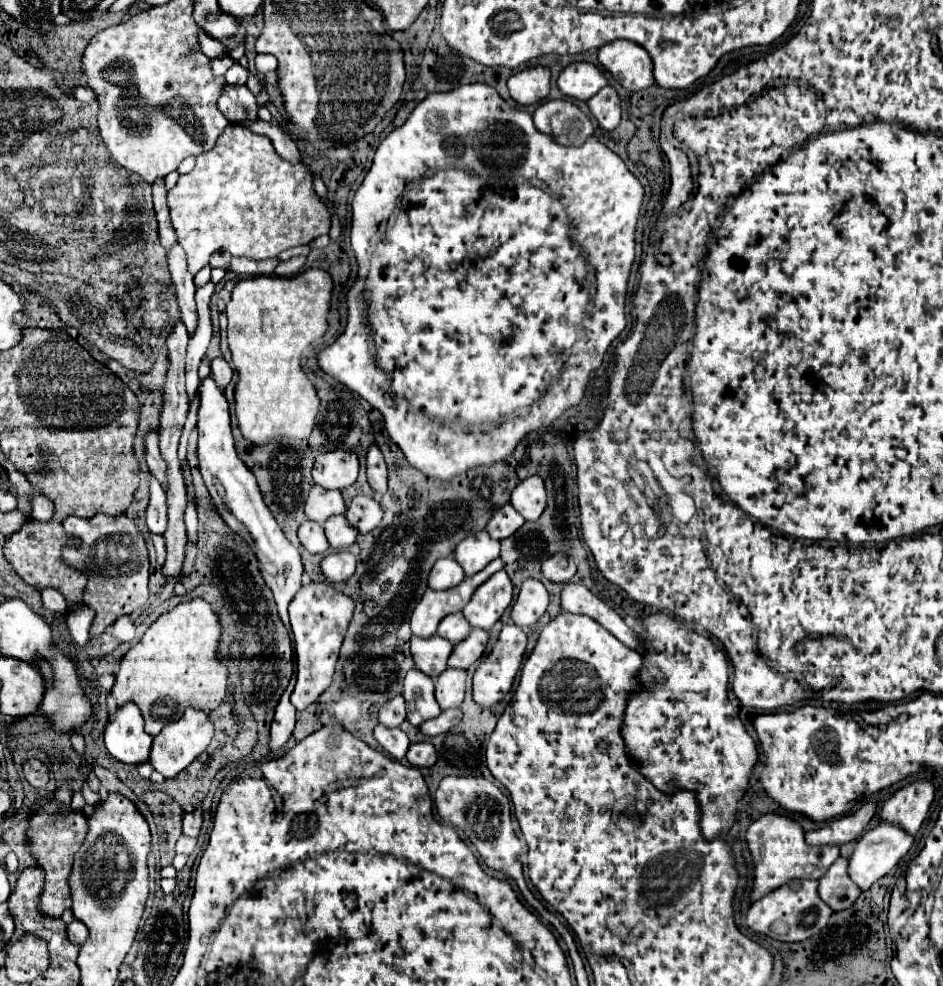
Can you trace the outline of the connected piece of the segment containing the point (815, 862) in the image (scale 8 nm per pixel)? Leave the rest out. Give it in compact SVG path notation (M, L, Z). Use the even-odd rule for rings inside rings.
M763 814L759 816L747 830L747 842L755 864L755 884L751 892L751 900L759 900L761 896L773 892L775 888L783 886L793 878L813 878L819 880L829 866L839 858L837 846L809 846L805 842L805 830L797 820L785 814Z

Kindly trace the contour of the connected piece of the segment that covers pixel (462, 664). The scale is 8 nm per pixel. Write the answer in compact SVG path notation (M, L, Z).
M473 628L471 634L453 648L449 666L451 666L451 668L463 668L463 670L467 670L469 666L477 664L477 662L481 660L483 652L485 652L487 640L489 640L487 632Z

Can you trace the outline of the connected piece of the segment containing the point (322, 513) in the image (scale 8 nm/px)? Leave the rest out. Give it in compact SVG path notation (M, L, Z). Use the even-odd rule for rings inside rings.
M313 486L309 498L305 502L305 516L317 524L323 524L329 516L343 514L345 502L339 490L325 490L321 486Z

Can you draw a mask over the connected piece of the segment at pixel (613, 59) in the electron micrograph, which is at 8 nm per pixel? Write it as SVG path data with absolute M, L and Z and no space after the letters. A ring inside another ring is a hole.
M631 40L607 42L599 48L599 62L627 90L643 90L653 80L653 60L647 50Z

